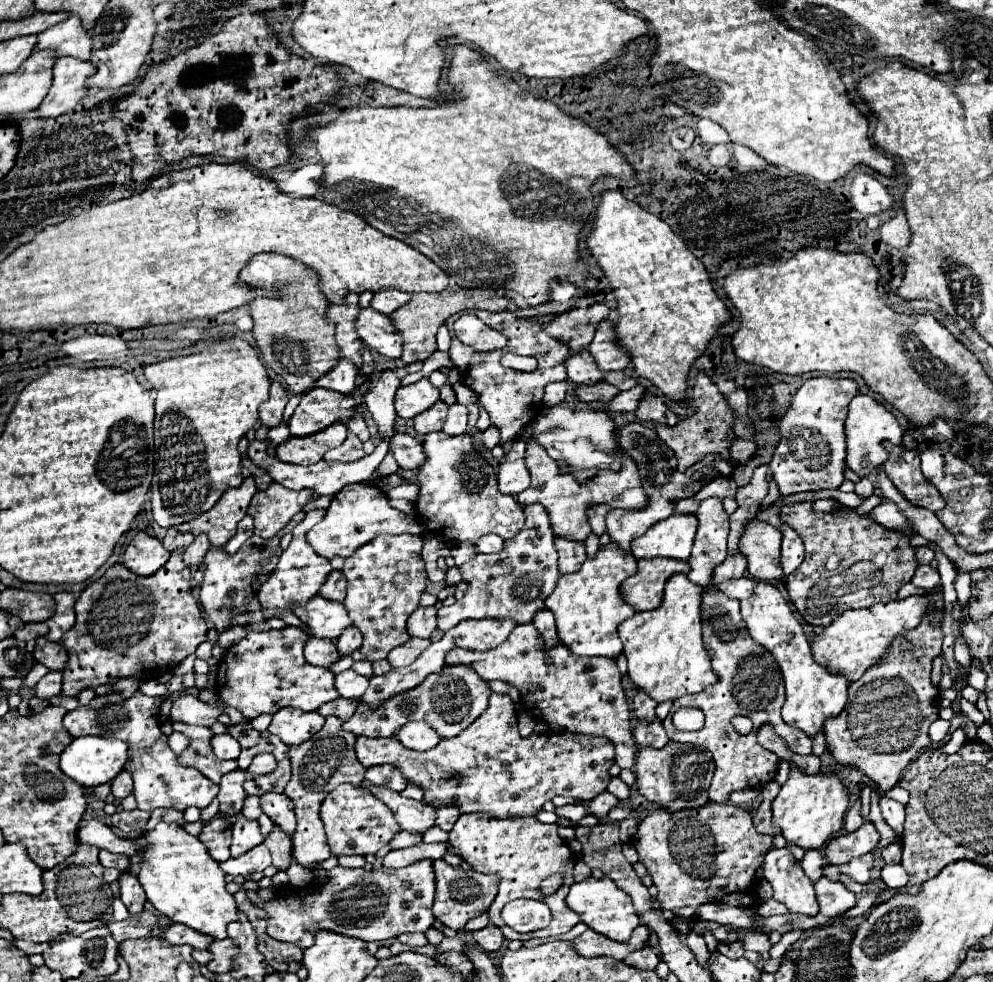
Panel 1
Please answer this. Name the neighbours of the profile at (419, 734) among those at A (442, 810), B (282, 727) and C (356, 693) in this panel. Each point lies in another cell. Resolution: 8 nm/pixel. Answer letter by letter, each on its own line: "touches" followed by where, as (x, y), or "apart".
A: apart
B: apart
C: apart

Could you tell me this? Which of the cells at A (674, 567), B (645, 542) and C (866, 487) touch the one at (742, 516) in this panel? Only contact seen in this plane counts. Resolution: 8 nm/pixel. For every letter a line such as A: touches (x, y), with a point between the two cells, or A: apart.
A: apart
B: apart
C: apart

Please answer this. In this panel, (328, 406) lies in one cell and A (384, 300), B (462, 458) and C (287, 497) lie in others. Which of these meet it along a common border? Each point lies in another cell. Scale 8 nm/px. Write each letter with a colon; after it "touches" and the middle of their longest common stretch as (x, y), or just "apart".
A: apart
B: apart
C: apart

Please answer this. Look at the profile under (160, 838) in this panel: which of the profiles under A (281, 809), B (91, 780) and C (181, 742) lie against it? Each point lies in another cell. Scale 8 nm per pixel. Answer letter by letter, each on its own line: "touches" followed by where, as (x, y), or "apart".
A: apart
B: apart
C: apart

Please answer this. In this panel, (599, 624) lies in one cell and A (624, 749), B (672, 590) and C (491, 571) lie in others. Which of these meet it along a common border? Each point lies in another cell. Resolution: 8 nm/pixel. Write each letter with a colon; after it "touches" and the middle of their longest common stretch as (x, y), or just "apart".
A: touches (584, 656)
B: touches (617, 631)
C: touches (551, 591)

